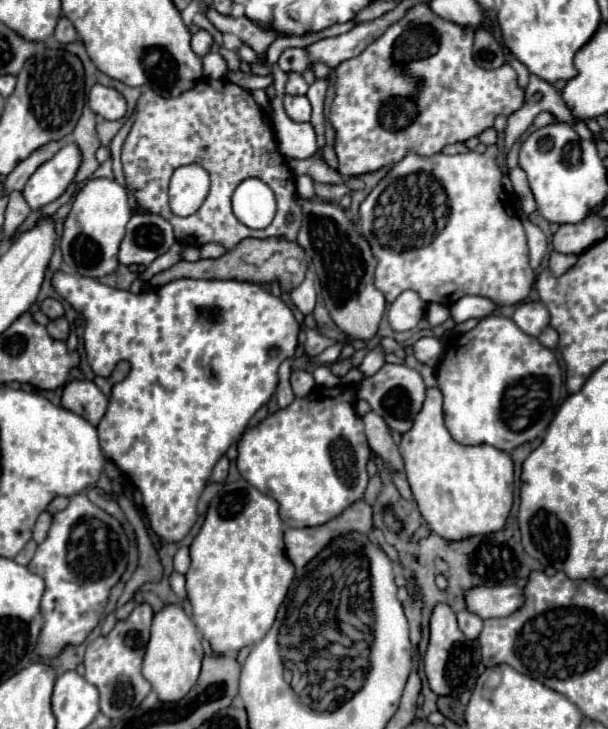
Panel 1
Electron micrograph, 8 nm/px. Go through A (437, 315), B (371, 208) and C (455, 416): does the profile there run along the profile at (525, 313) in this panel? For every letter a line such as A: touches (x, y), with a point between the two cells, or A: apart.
A: apart
B: touches (520, 302)
C: touches (521, 328)

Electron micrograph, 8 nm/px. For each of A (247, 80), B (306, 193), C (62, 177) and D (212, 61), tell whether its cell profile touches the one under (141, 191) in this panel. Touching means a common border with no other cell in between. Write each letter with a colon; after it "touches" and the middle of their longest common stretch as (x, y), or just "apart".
A: touches (238, 85)
B: touches (295, 188)
C: apart
D: touches (214, 78)

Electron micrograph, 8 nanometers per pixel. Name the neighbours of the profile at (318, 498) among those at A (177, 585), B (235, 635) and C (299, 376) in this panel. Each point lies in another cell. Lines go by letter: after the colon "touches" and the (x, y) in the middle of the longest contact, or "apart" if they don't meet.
A: apart
B: touches (268, 496)
C: touches (305, 395)

